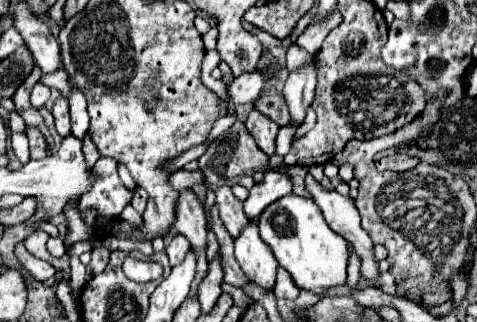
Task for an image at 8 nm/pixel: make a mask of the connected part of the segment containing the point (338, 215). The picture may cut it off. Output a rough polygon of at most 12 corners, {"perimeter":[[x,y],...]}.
{"perimeter":[[305,183],[329,227],[351,243],[361,275],[381,287],[373,241],[353,199]]}

